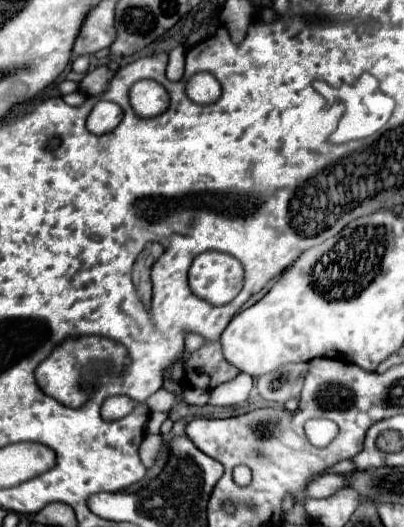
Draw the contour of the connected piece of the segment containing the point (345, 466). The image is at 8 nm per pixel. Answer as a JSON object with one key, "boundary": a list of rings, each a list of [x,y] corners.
{"boundary":[[[348,459],[348,460],[342,460],[341,462],[337,463],[337,464],[334,465],[333,467],[331,467],[331,468],[325,470],[325,471],[324,471],[323,473],[321,473],[320,475],[314,476],[314,477],[312,478],[312,481],[315,480],[316,478],[318,478],[318,477],[321,476],[321,475],[324,475],[324,474],[328,474],[328,473],[348,473],[348,472],[352,472],[352,471],[354,471],[354,470],[355,470],[355,465],[354,465],[354,463],[352,463],[352,460],[350,460],[350,459]]]}

